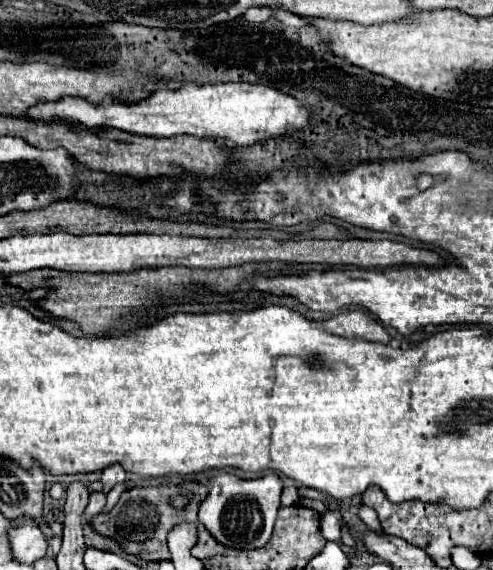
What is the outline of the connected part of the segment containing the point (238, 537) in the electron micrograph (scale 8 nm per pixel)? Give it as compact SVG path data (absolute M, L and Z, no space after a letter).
M234 473L216 475L210 481L210 491L206 499L200 503L198 519L204 527L226 547L238 549L254 549L268 543L276 519L276 511L280 507L282 479L276 473L268 473L258 479L240 479Z

